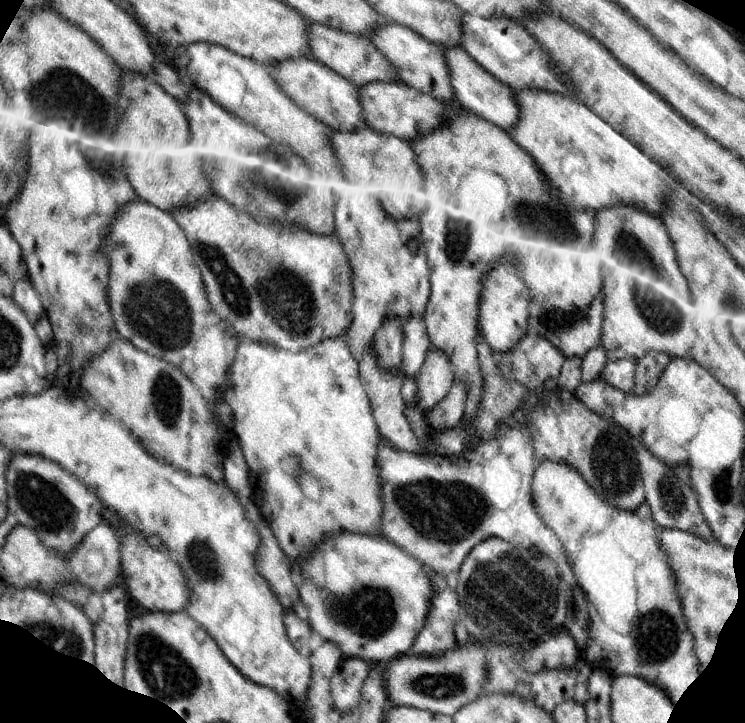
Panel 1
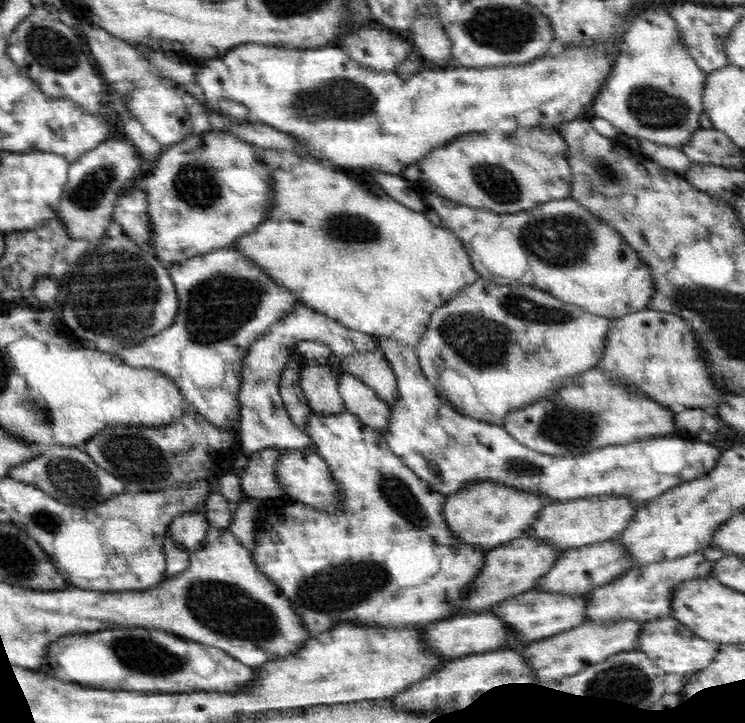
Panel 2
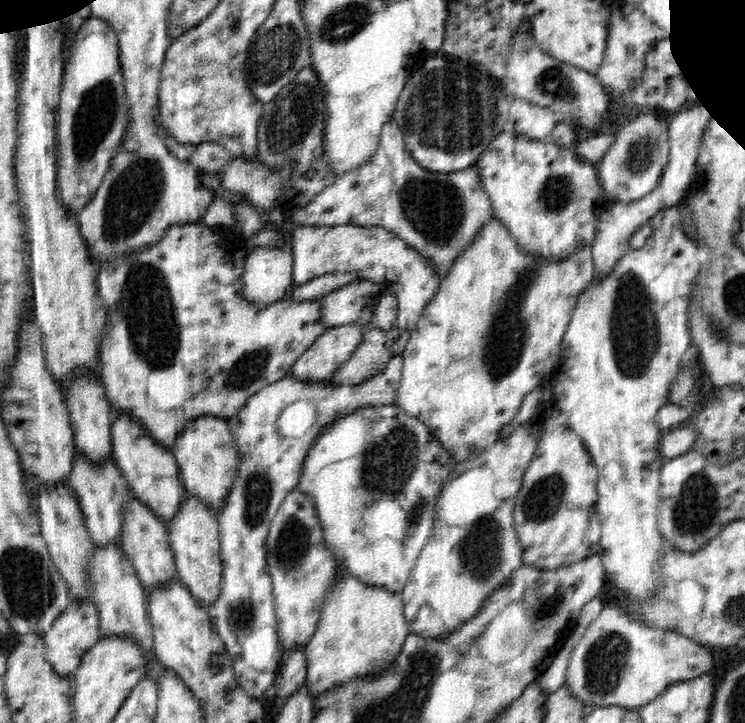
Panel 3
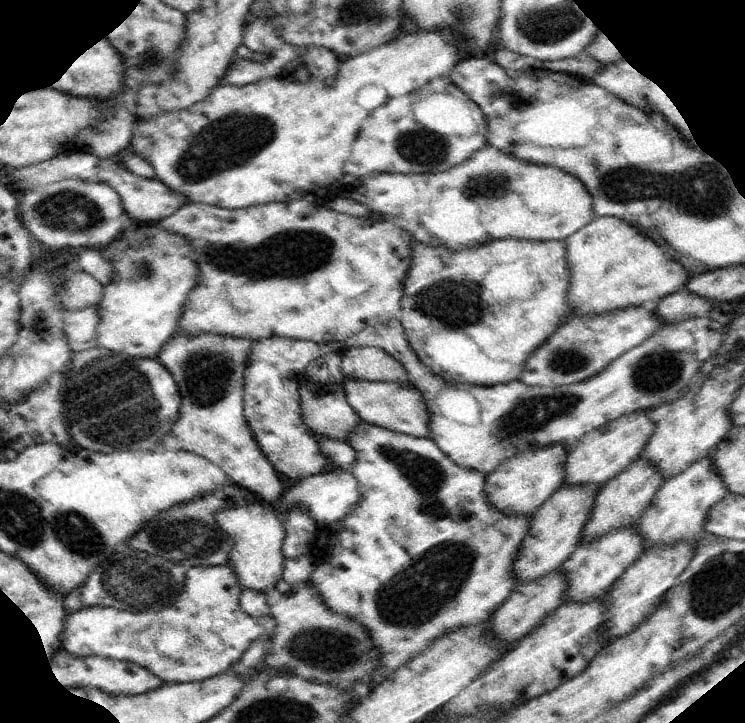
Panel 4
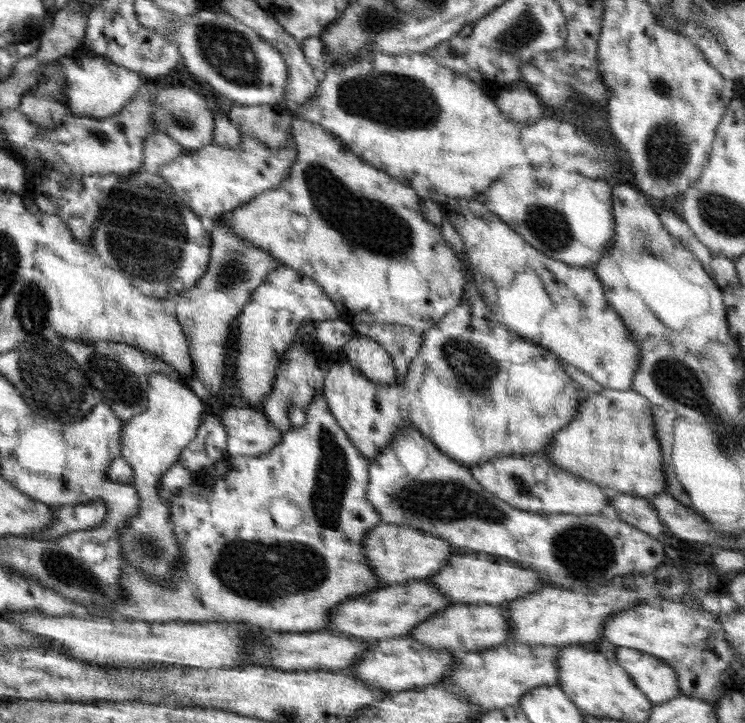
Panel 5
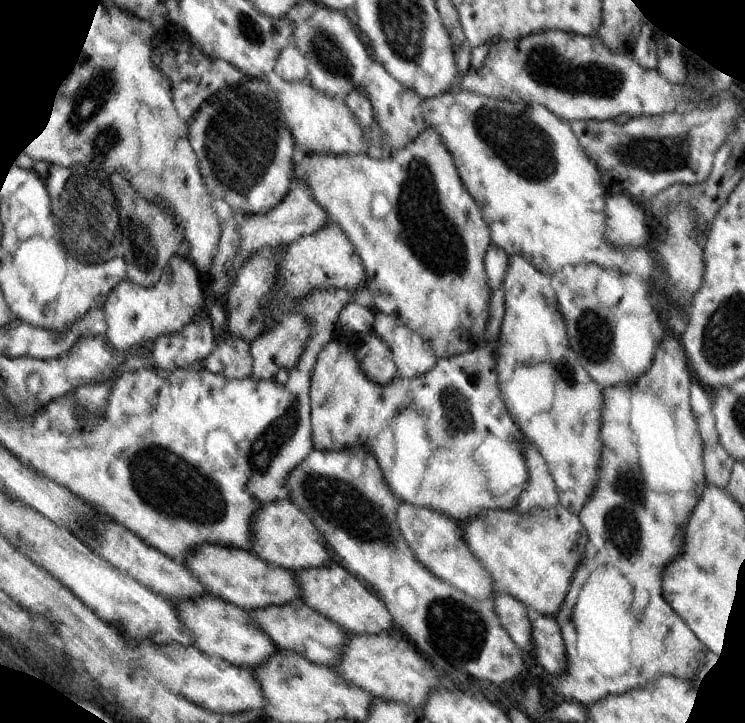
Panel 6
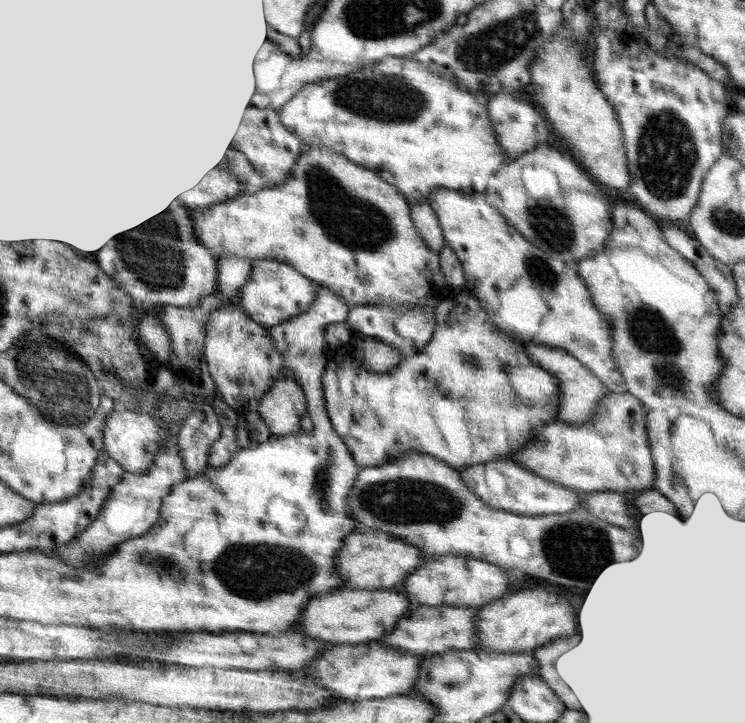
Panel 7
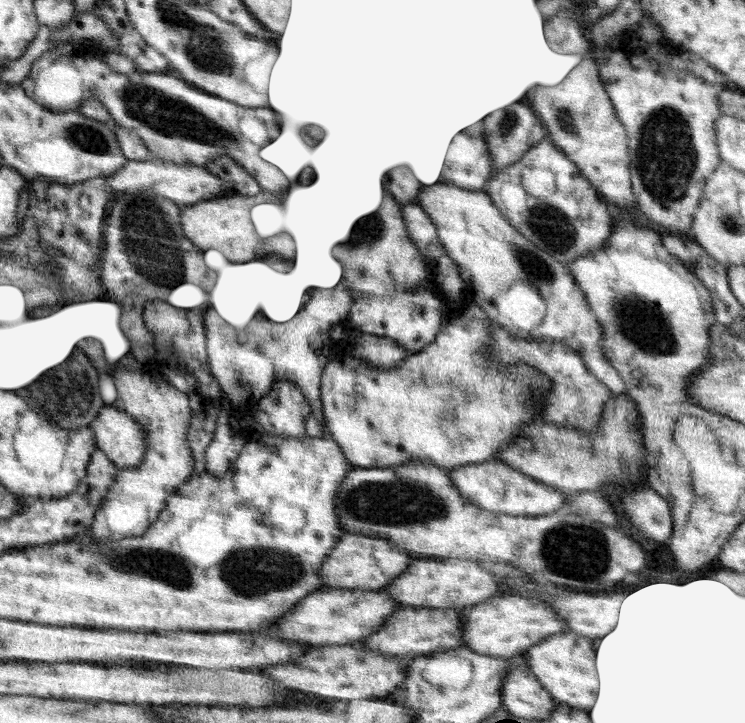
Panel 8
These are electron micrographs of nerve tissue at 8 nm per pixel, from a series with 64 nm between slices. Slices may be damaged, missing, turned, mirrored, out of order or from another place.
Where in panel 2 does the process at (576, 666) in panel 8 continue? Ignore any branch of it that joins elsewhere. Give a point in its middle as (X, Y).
(706, 608)

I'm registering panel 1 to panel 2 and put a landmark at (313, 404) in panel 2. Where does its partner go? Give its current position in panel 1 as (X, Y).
(451, 376)

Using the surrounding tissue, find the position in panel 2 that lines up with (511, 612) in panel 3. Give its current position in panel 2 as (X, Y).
(614, 208)

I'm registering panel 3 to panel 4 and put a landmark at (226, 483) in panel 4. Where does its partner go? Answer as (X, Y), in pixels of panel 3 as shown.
(326, 177)

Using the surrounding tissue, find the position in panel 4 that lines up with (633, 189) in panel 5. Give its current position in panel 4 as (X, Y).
(466, 63)

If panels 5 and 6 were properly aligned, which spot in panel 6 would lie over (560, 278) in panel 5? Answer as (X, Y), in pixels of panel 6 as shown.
(576, 385)

